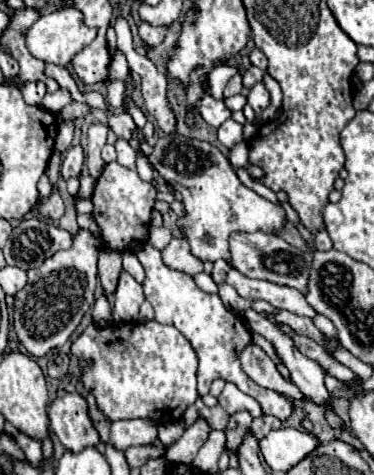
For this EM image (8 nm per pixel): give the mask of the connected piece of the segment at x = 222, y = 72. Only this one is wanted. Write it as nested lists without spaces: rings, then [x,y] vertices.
[[[225,65],[215,67],[211,71],[211,75],[209,75],[209,93],[211,93],[211,97],[221,99],[223,97],[223,89],[225,89],[229,77],[235,75],[235,73],[237,73],[237,69],[233,69],[233,67],[225,67]]]

